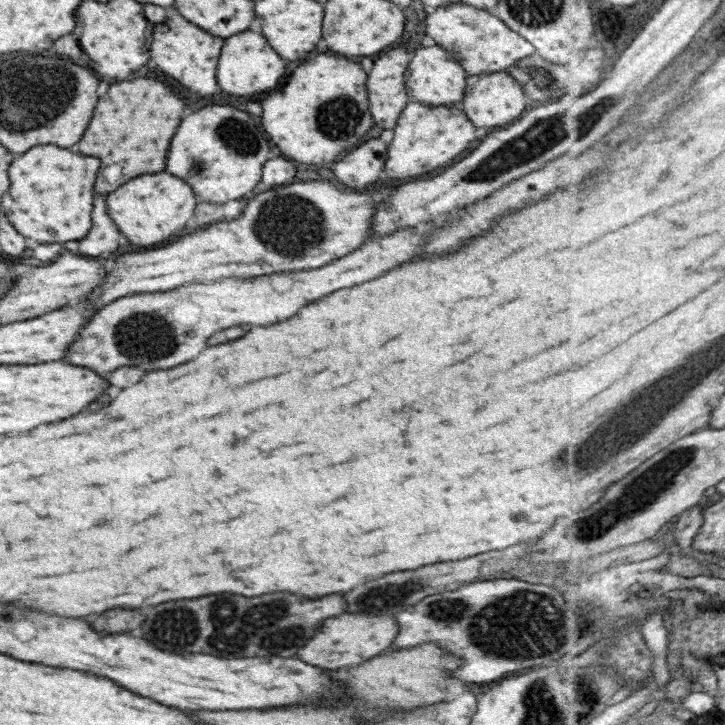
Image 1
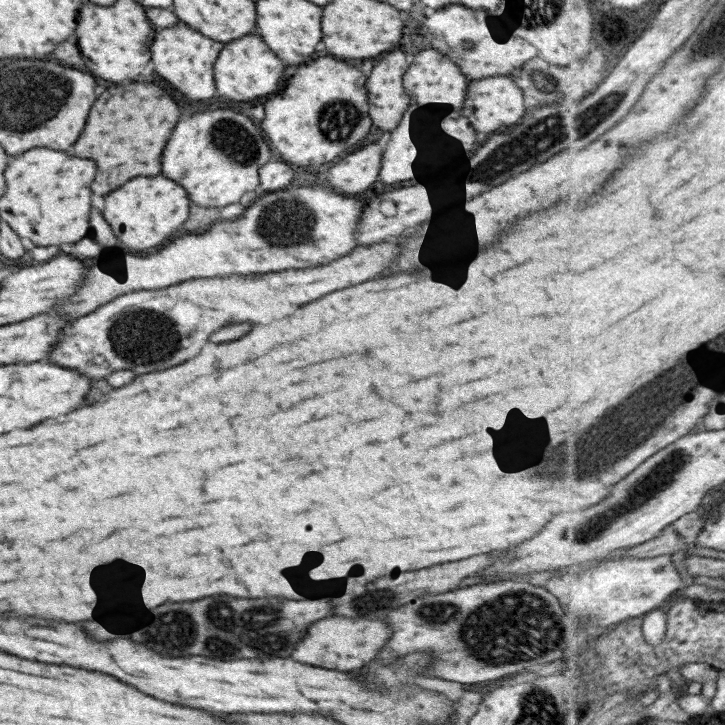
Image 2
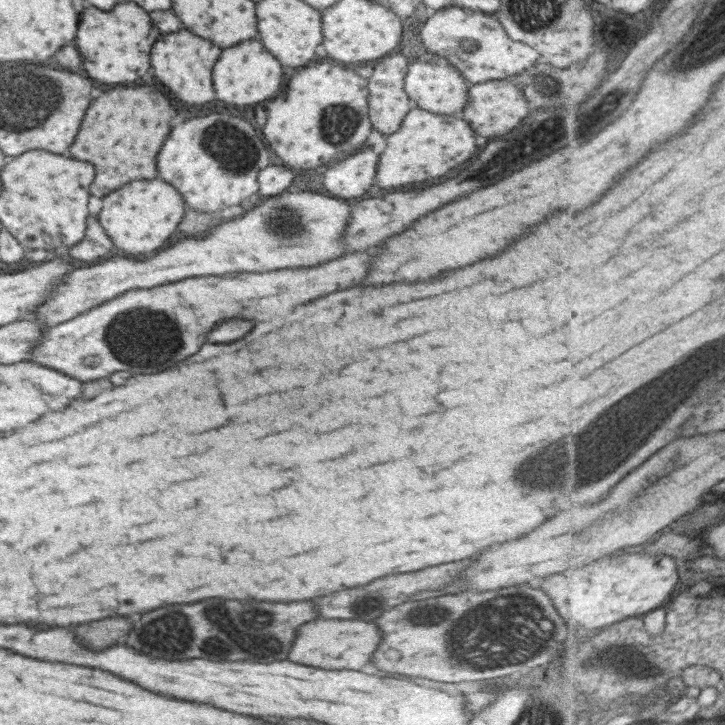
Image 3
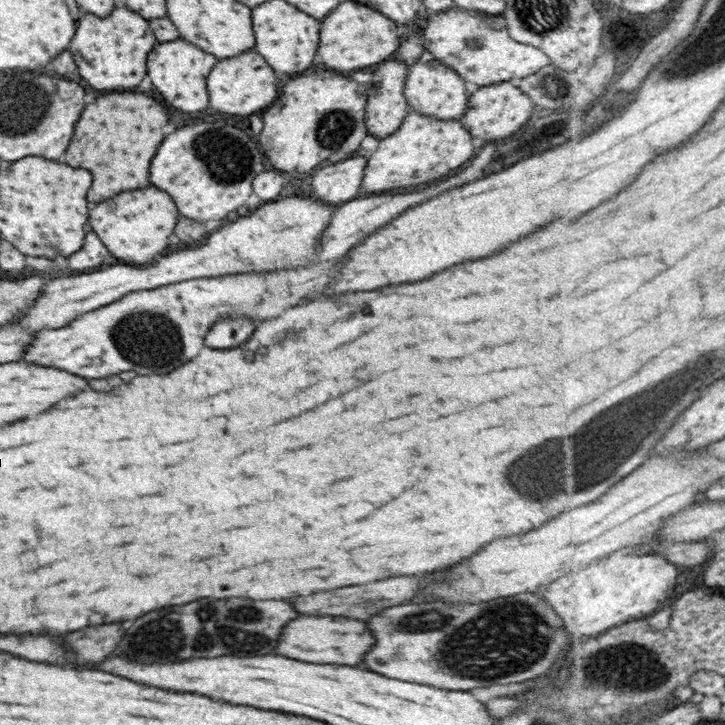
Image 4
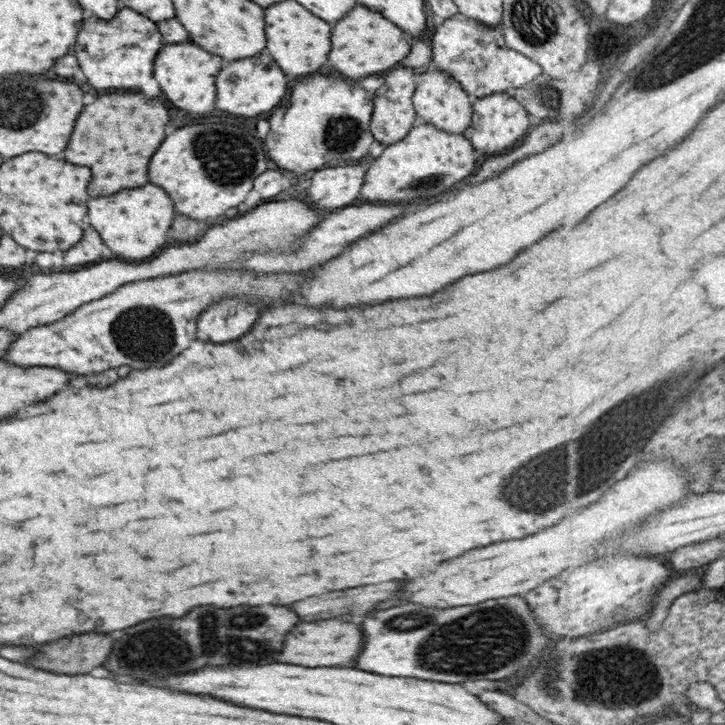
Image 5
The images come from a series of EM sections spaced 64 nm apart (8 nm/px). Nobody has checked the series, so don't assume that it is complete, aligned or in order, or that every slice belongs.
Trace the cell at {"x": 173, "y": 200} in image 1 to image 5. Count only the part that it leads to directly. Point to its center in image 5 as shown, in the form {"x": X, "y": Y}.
{"x": 133, "y": 224}

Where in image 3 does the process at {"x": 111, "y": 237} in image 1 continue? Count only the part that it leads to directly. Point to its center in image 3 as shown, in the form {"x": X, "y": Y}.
{"x": 95, "y": 245}

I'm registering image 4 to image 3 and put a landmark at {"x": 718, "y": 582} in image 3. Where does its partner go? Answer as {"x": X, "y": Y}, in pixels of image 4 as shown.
{"x": 718, "y": 586}

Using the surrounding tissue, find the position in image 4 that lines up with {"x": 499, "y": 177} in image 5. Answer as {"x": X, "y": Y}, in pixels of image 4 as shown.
{"x": 497, "y": 170}

